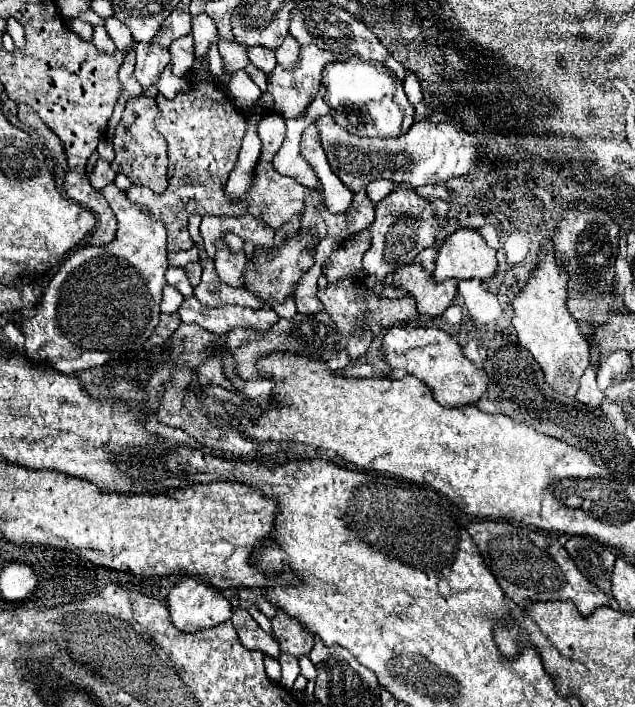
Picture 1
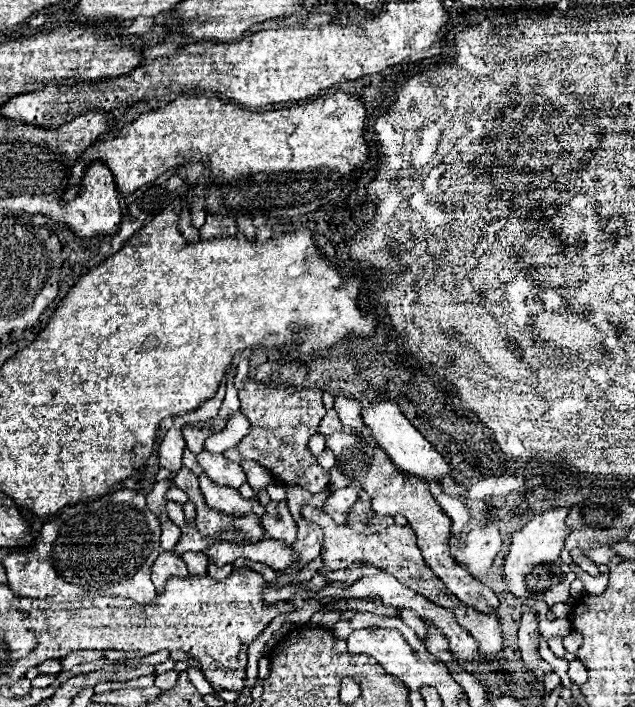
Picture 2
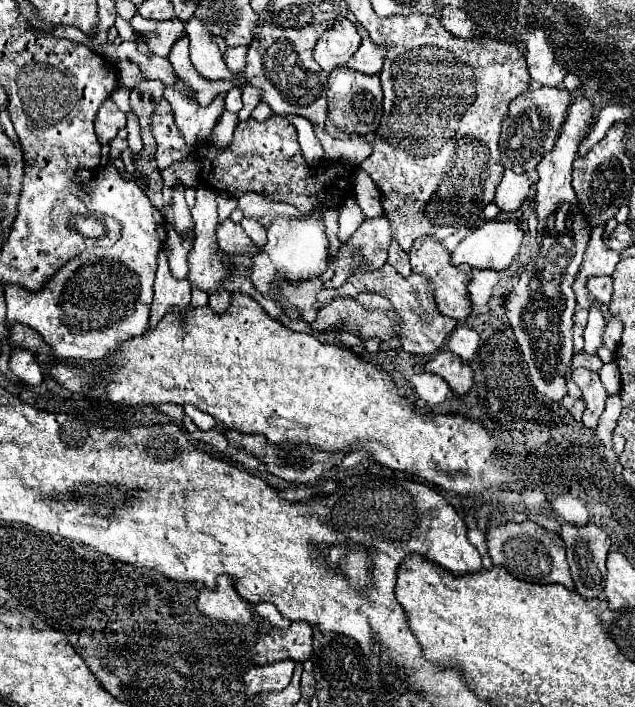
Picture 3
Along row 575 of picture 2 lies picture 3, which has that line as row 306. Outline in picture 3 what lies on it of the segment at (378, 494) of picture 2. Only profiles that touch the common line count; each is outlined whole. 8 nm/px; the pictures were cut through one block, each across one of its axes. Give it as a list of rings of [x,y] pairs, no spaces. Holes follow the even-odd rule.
[[[422,236],[412,244],[412,248],[408,250],[408,258],[410,258],[412,272],[428,276],[430,284],[434,286],[434,302],[436,302],[436,308],[442,316],[462,320],[470,314],[470,304],[466,300],[466,286],[468,286],[470,276],[472,276],[470,266],[452,266],[450,254],[446,252],[446,248],[440,242],[430,240],[428,236]]]

